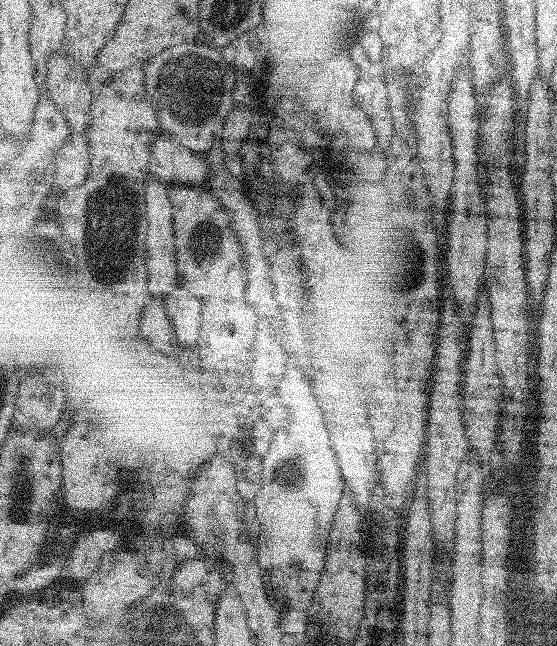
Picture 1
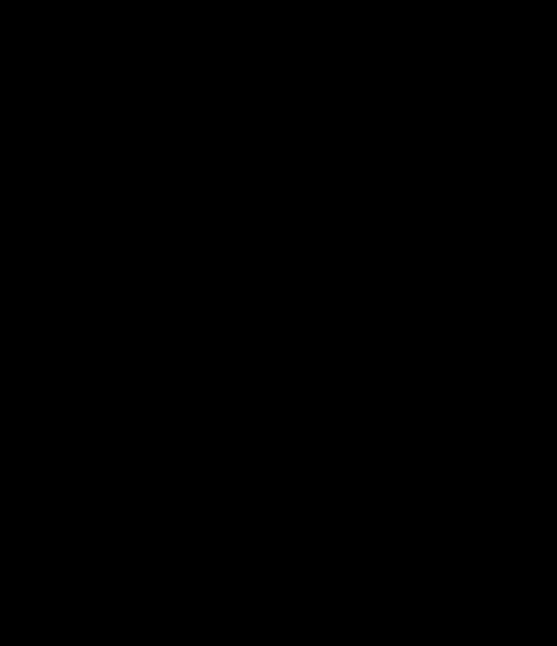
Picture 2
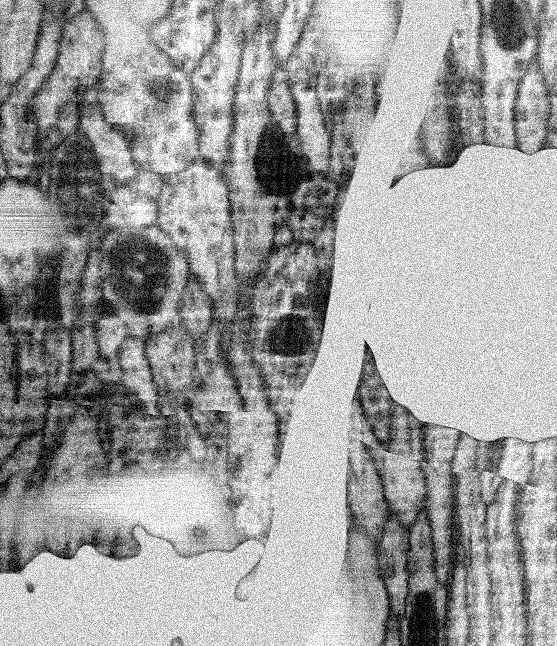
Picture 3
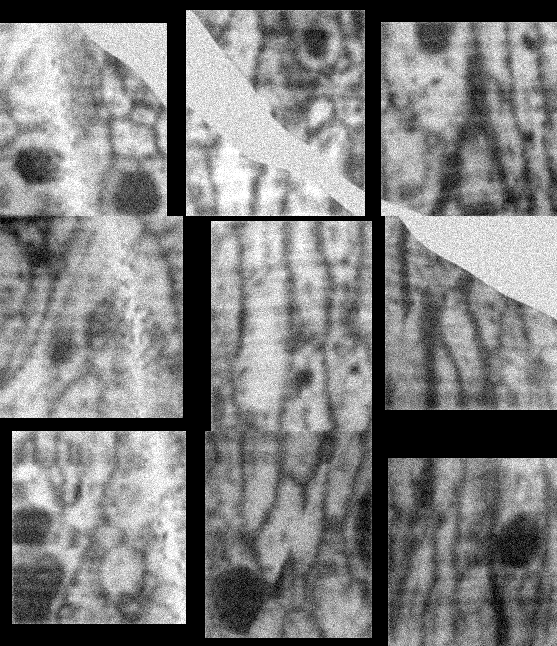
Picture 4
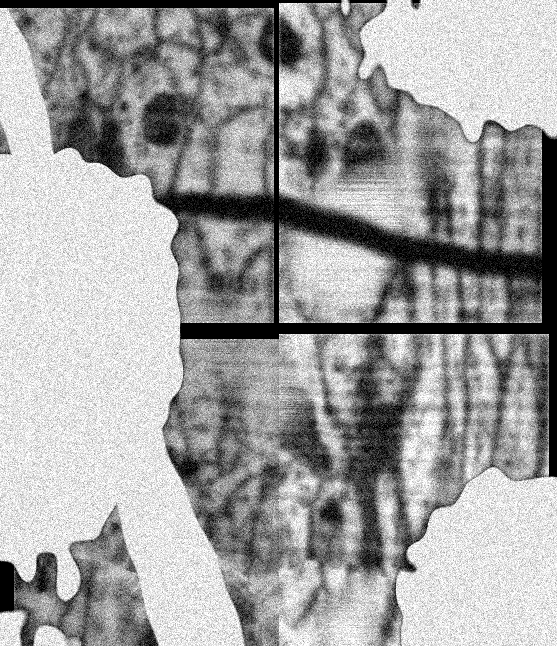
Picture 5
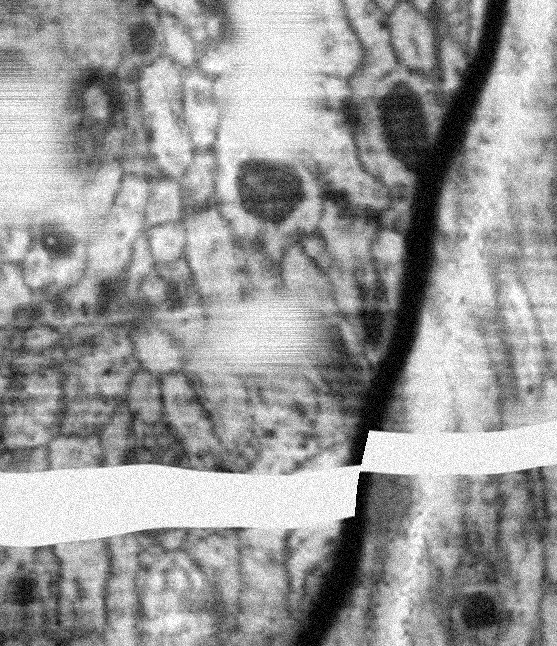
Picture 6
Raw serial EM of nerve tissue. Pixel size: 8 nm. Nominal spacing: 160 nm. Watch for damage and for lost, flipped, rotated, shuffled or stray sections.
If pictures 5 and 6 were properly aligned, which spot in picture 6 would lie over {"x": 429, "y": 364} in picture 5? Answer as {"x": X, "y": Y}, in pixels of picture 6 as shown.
{"x": 428, "y": 337}

